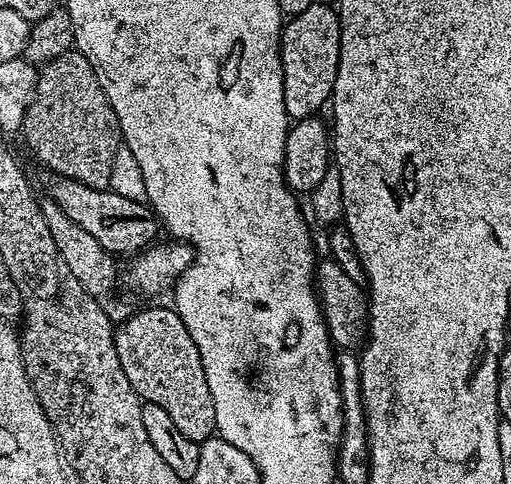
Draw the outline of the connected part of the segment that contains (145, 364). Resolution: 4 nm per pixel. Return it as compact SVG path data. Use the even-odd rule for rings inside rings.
M170 306L151 307L148 311L136 310L115 327L115 348L121 369L125 369L125 377L129 377L129 385L133 385L140 400L161 405L161 409L169 413L169 418L177 424L181 433L185 433L185 437L189 437L189 441L204 443L216 434L213 393L209 393L209 381L205 381L205 365L201 363L197 345L193 345L193 337L189 337L189 329L185 329L185 321L181 321L175 310Z

